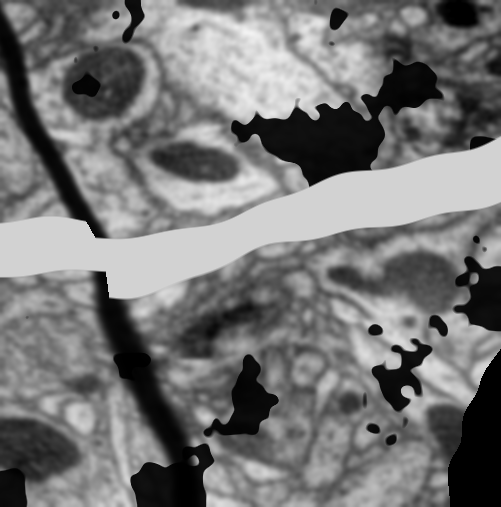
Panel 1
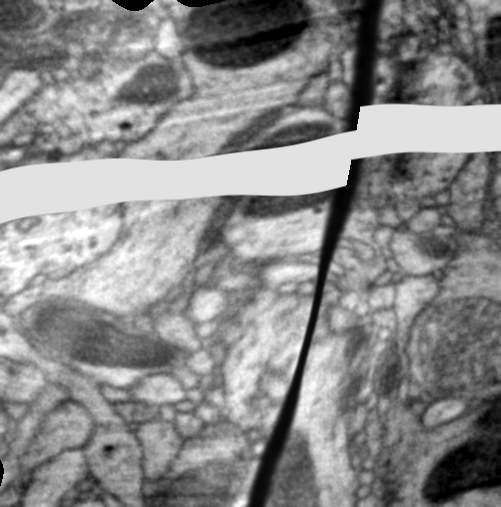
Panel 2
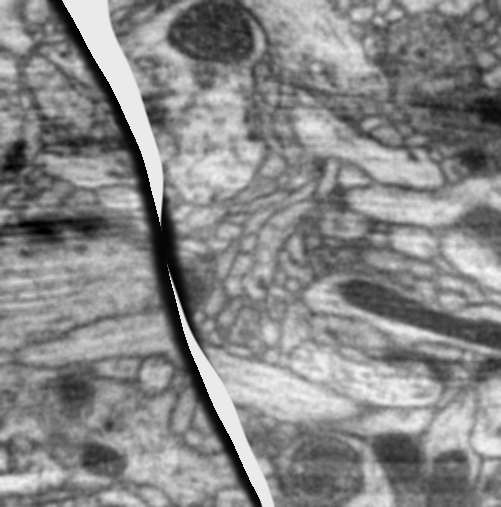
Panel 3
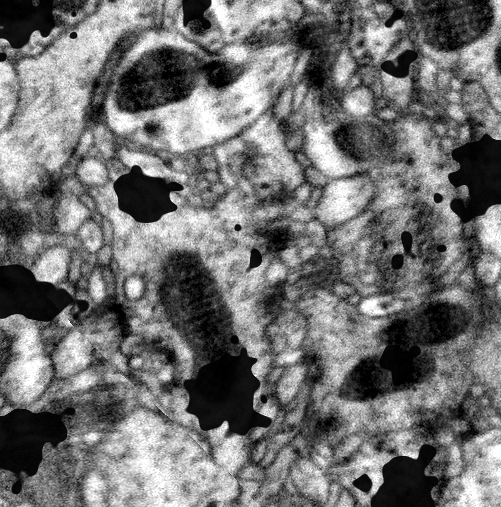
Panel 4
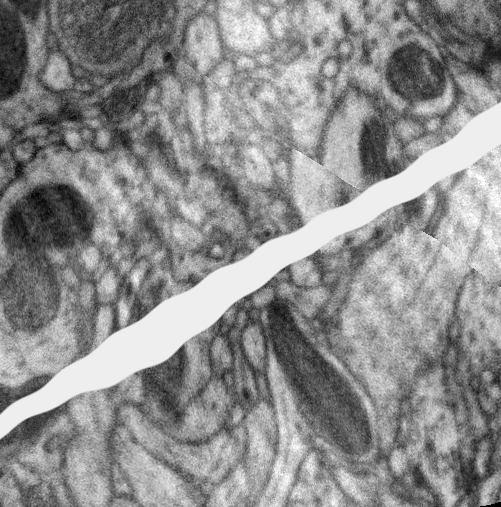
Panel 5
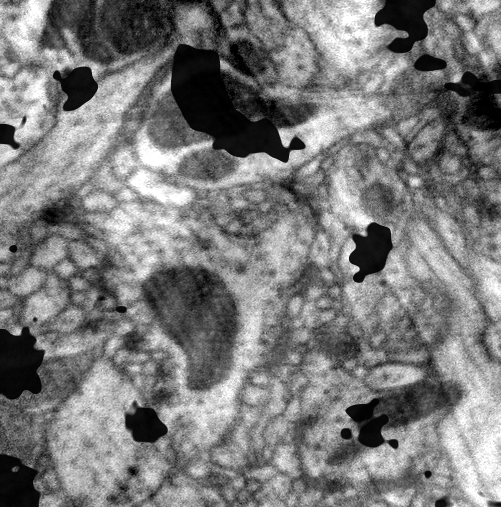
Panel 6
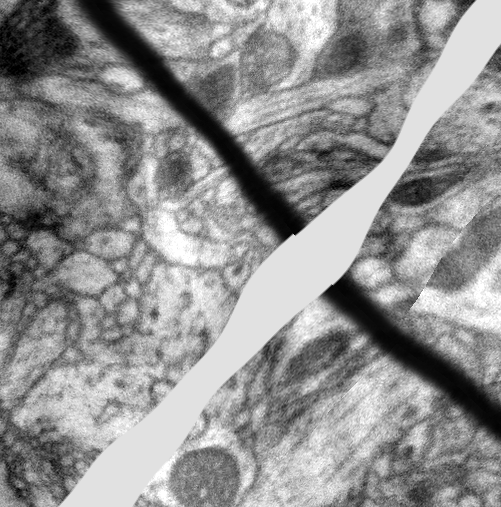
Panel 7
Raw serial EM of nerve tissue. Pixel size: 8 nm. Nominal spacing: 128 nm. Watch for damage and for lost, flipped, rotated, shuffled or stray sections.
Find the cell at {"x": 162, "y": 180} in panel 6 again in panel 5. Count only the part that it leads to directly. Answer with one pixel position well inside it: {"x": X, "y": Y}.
{"x": 258, "y": 174}

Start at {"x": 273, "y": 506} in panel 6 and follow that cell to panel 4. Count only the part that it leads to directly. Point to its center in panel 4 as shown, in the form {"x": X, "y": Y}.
{"x": 312, "y": 483}

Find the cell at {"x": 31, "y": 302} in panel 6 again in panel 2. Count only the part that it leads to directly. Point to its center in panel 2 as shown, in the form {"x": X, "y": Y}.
{"x": 159, "y": 439}

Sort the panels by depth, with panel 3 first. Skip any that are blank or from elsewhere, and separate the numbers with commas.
3, 7, 1, 5, 2, 4, 6

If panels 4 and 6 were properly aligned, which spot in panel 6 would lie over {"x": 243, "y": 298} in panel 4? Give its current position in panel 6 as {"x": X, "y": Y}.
{"x": 249, "y": 332}

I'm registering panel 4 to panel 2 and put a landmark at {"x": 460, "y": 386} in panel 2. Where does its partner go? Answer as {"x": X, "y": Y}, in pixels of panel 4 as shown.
{"x": 389, "y": 289}

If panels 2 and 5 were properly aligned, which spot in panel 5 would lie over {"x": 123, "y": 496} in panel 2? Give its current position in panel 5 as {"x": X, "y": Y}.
{"x": 187, "y": 467}

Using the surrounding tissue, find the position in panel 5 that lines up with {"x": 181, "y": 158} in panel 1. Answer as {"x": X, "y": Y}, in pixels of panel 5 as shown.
{"x": 373, "y": 169}

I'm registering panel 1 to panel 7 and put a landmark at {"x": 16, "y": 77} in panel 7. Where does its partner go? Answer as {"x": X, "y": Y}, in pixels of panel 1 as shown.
{"x": 5, "y": 420}

